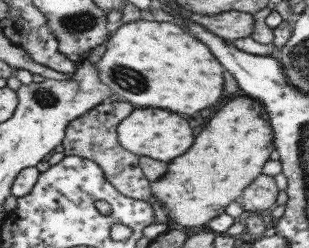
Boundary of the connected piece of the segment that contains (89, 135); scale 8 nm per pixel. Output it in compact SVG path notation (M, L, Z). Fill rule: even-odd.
M125 101L103 102L90 108L85 114L68 122L61 140L62 154L78 155L90 159L98 165L104 179L122 196L133 200L149 202L151 191L149 181L144 178L138 166L139 156L124 150L116 140L118 124L135 110L136 106Z

